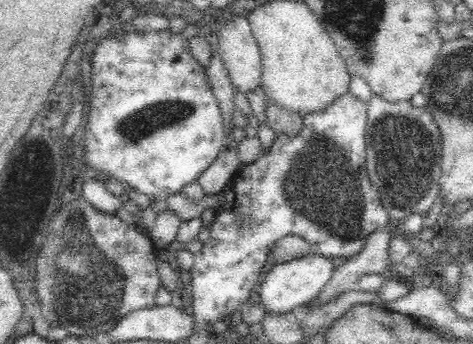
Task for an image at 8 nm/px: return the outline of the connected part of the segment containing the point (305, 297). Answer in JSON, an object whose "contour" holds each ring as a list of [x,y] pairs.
{"contour":[[[312,253],[310,256],[302,256],[286,263],[276,264],[275,267],[262,275],[260,281],[261,303],[269,313],[288,313],[294,307],[310,303],[332,277],[339,261],[325,255]]]}

